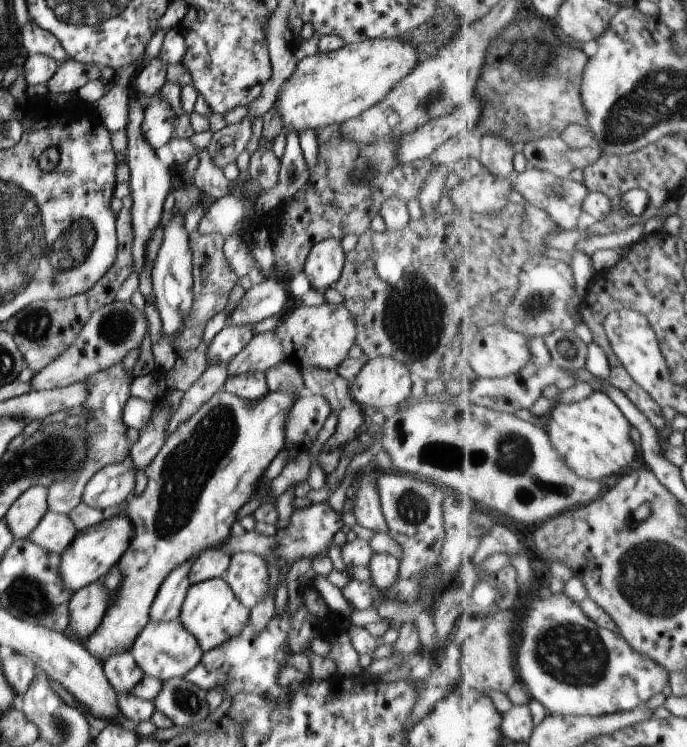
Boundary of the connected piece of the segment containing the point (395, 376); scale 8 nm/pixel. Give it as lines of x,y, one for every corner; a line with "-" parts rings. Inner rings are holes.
392,357
369,359
364,368
349,382
351,394
361,405
384,408
398,406
412,388
409,368

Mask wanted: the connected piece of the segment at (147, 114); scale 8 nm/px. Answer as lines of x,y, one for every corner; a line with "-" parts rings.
160,93
146,100
142,132
144,140
150,144
154,152
176,136
177,120
176,112
170,108
170,104
160,96

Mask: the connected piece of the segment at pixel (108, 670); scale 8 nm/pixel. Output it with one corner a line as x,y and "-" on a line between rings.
130,651
106,658
102,666
110,686
117,693
131,693
144,676

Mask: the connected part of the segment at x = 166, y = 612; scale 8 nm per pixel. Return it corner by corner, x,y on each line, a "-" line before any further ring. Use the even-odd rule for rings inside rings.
192,556
168,574
150,606
150,622
172,622
178,619
191,584
188,574
196,558

